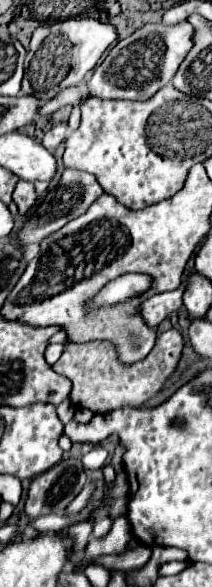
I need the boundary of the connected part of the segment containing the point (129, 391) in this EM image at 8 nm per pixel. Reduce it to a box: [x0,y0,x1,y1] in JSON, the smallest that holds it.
[52,328,184,414]

